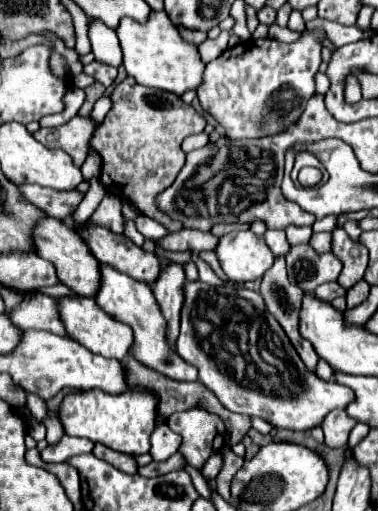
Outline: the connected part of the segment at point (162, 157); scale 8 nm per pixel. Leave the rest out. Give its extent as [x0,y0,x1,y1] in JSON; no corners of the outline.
[92,77,206,231]

